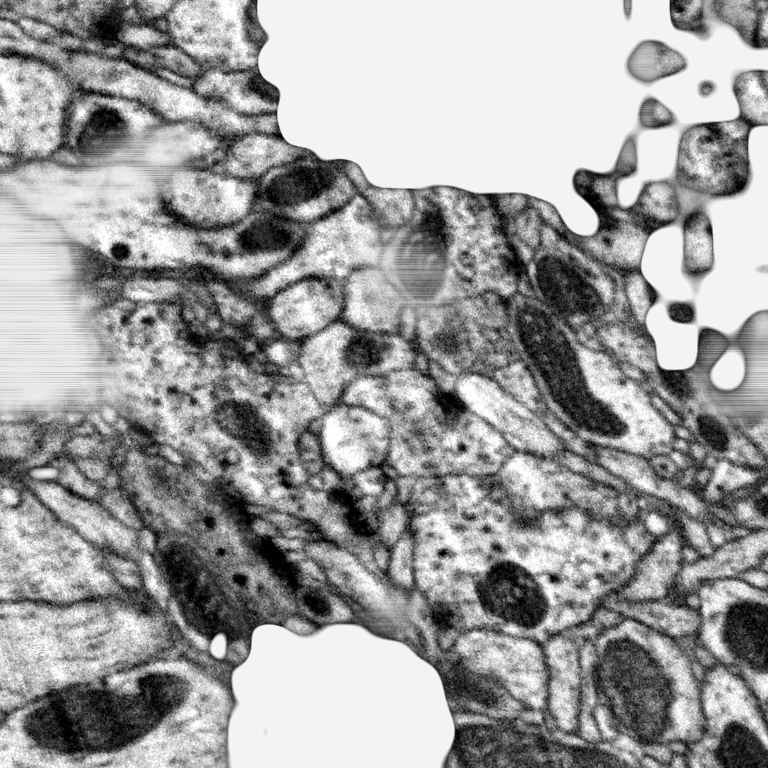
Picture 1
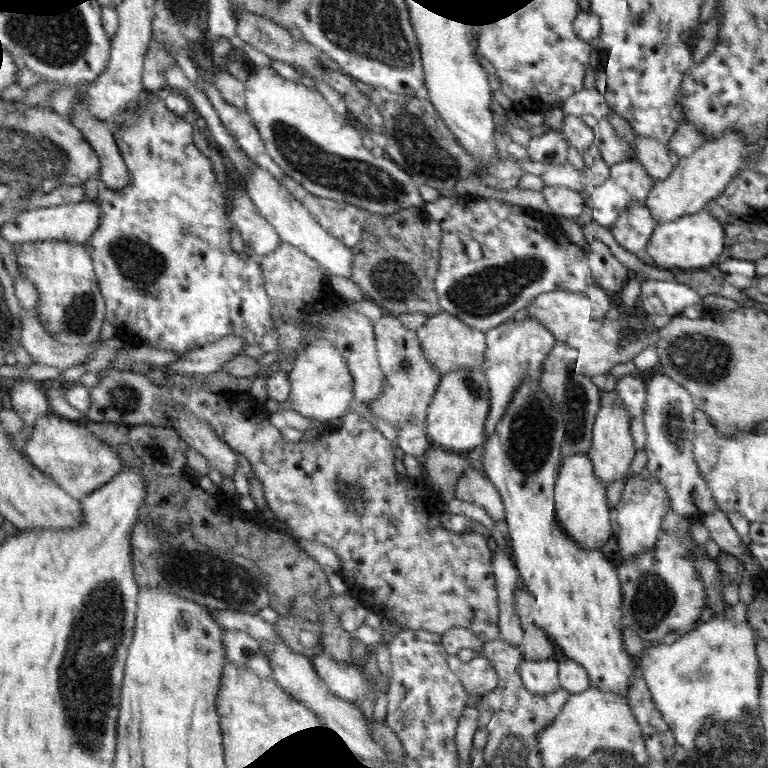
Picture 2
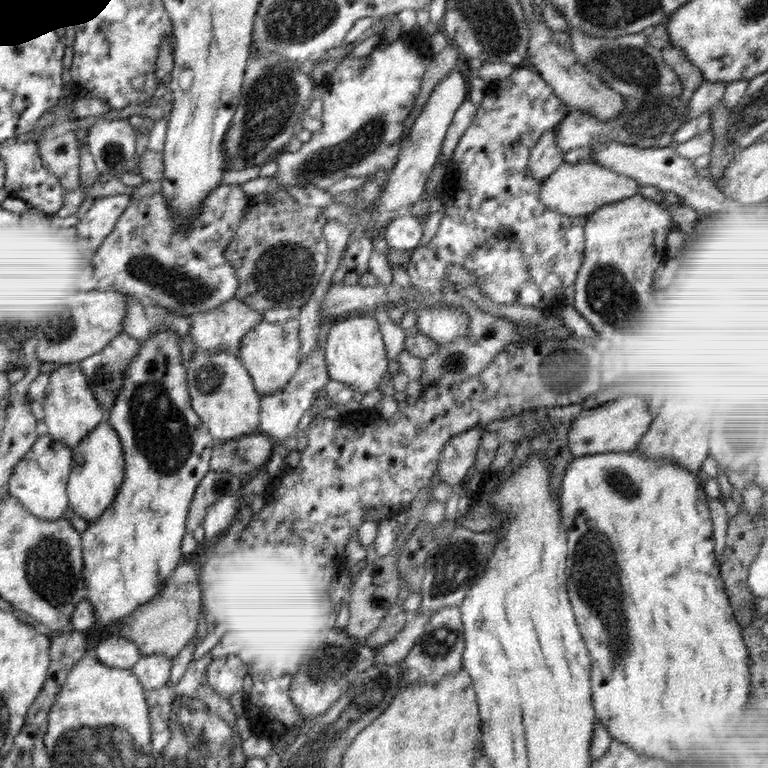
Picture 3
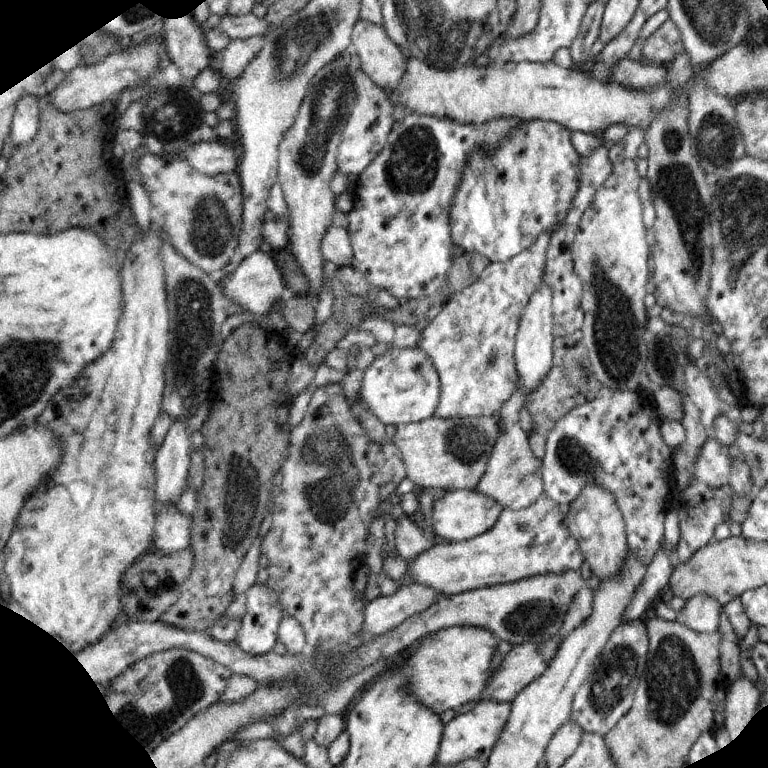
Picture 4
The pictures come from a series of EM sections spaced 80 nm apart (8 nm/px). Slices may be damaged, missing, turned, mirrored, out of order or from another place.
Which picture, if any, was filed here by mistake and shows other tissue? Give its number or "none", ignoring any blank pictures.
none

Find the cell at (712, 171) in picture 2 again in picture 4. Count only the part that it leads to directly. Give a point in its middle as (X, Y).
(724, 569)

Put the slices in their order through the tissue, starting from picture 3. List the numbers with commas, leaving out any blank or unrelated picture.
3, 2, 1, 4

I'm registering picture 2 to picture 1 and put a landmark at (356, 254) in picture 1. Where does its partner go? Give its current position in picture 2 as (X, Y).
(499, 356)

